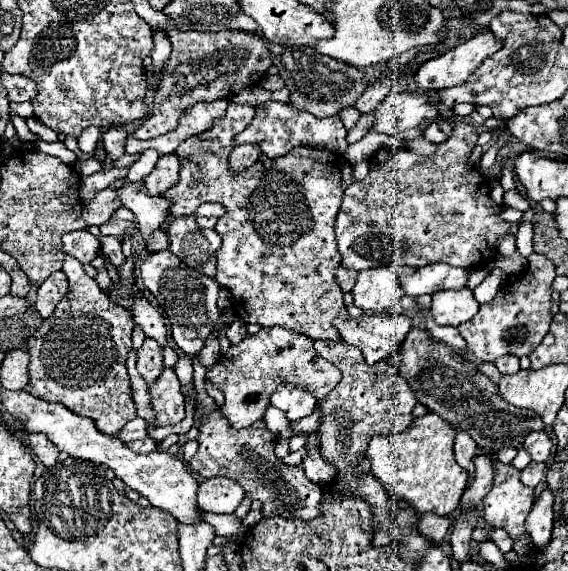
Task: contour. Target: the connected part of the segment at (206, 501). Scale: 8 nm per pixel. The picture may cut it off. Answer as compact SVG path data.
M208 478L198 488L198 506L204 512L234 514L244 498L244 490L228 478Z

